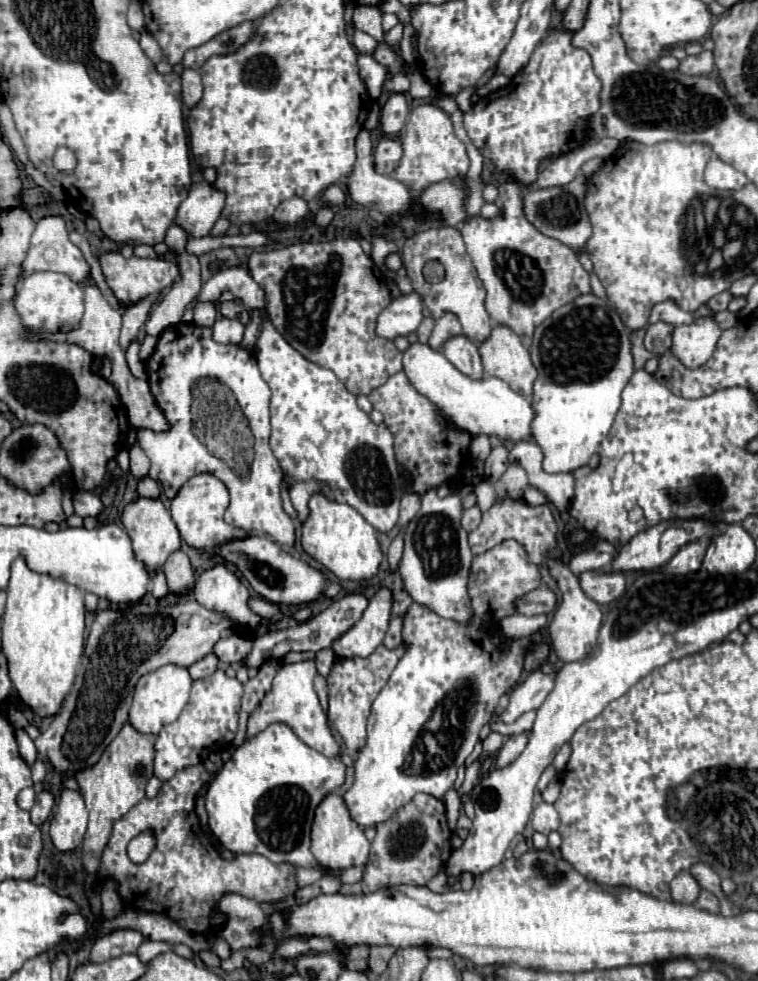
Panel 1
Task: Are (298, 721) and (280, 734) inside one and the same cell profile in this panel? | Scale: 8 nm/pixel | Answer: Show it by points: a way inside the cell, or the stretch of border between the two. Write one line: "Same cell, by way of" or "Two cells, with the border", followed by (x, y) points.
Two cells, with the border (247, 738), (252, 739), (256, 737), (265, 731), (269, 725), (284, 723), (293, 730), (293, 733), (305, 745), (322, 753)

